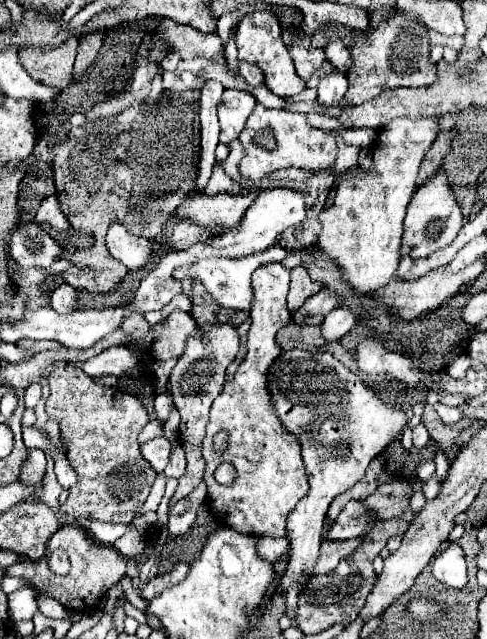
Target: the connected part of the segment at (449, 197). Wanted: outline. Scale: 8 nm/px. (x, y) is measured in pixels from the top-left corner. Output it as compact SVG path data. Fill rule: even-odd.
M435 173L425 185L421 185L411 203L407 205L407 215L403 221L403 241L401 241L401 255L409 255L411 259L423 259L437 249L447 247L457 237L459 229L463 227L461 207L457 205L453 191L447 183L445 173Z

